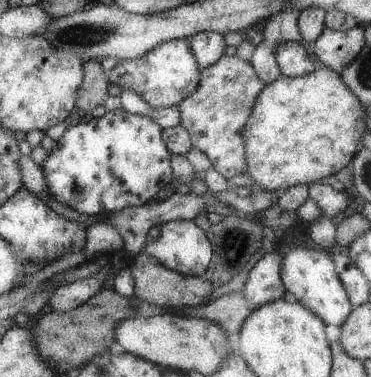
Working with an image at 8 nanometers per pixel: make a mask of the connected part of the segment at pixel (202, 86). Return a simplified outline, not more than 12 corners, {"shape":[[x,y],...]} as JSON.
{"shape":[[224,55],[178,105],[226,180],[246,171],[242,133],[265,84]]}

